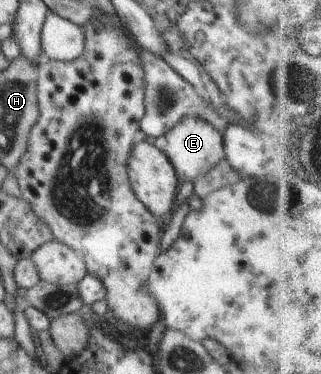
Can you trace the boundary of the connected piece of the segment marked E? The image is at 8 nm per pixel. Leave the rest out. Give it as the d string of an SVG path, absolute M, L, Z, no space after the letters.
M185 116L164 135L167 138L164 154L175 168L180 183L207 173L220 159L225 158L223 135L202 117Z

